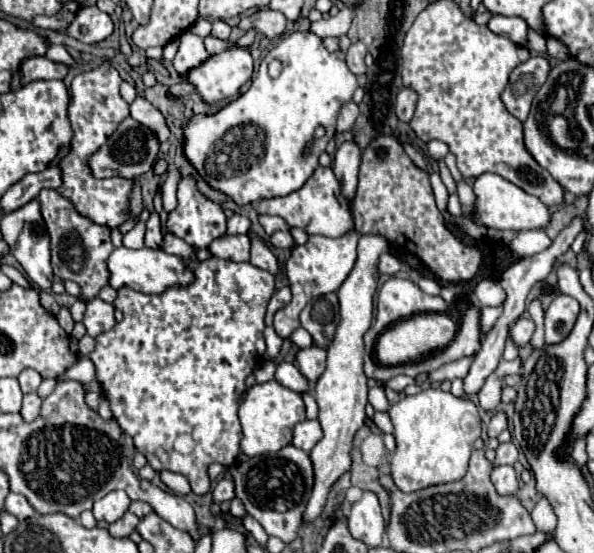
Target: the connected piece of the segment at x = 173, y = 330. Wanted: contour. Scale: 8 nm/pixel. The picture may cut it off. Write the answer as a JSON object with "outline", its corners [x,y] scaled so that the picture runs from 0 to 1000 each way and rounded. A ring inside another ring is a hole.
{"outline":[[[352,465],[345,472],[322,472],[311,468],[311,479],[325,490],[325,508],[311,519],[295,515],[278,523],[271,533],[247,533],[247,530],[234,530],[224,523],[200,523],[197,526],[197,541],[190,544],[190,552],[207,566],[207,580],[197,584],[190,595],[170,602],[160,609],[163,624],[160,635],[150,642],[157,646],[160,667],[163,667],[163,689],[173,693],[184,729],[187,729],[187,743],[190,754],[197,758],[197,765],[204,769],[204,776],[210,776],[210,783],[217,783],[224,790],[227,812],[244,819],[244,826],[251,830],[251,841],[258,841],[258,848],[264,852],[291,852],[291,855],[308,855],[318,863],[318,873],[325,881],[328,892],[342,895],[352,888],[352,863],[348,863],[348,841],[352,837],[369,837],[375,844],[389,844],[402,826],[402,797],[406,797],[406,769],[402,769],[402,754],[399,754],[399,740],[402,740],[402,718],[416,707],[412,700],[412,685],[416,678],[426,675],[426,664],[443,649],[446,642],[446,609],[443,609],[443,595],[446,595],[446,559],[449,548],[456,541],[456,533],[463,530],[463,497],[443,486],[433,486],[423,476],[392,476],[392,472],[379,472],[369,465]],[[301,787],[322,787],[322,794],[328,797],[328,812],[315,823],[295,816],[295,794]]]}

